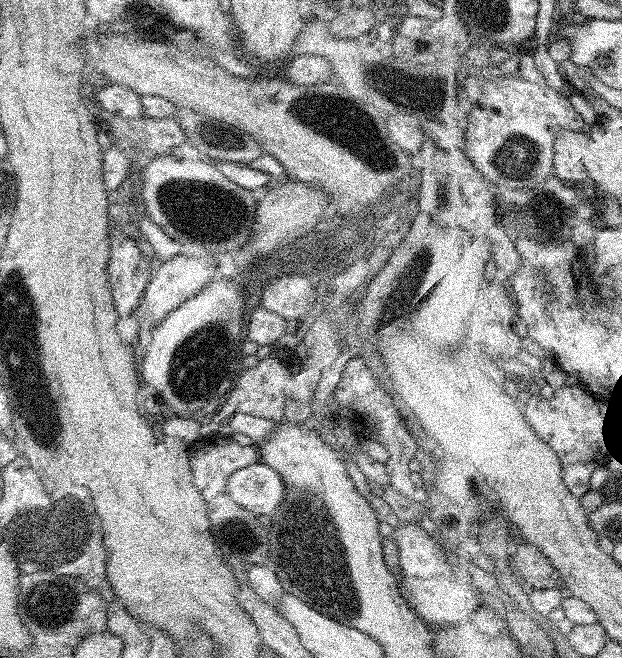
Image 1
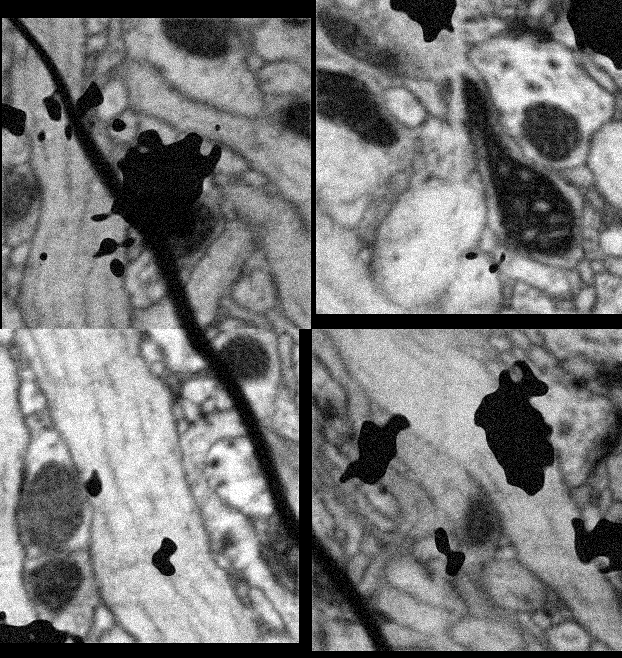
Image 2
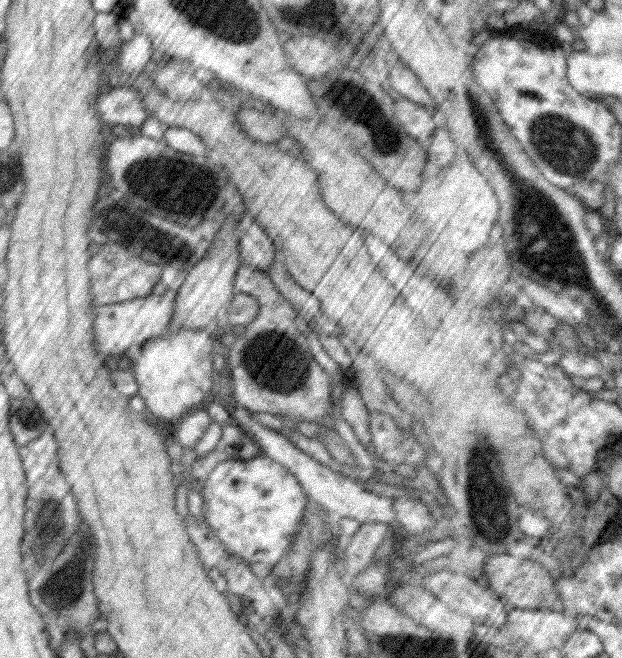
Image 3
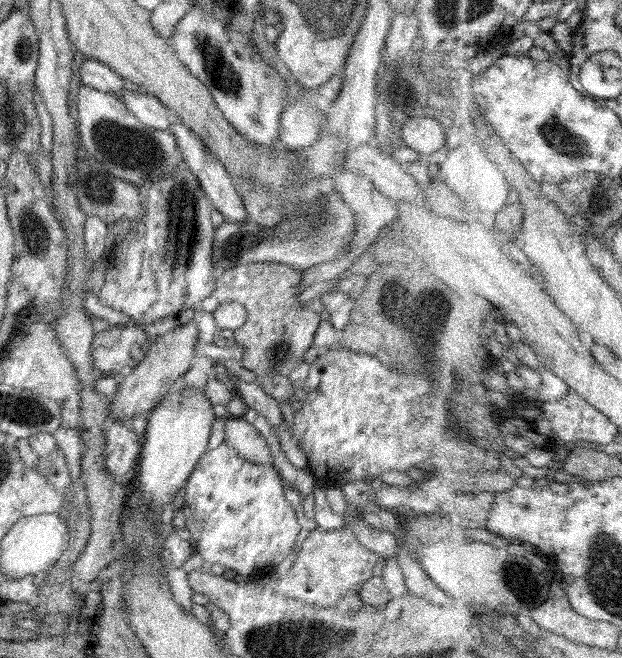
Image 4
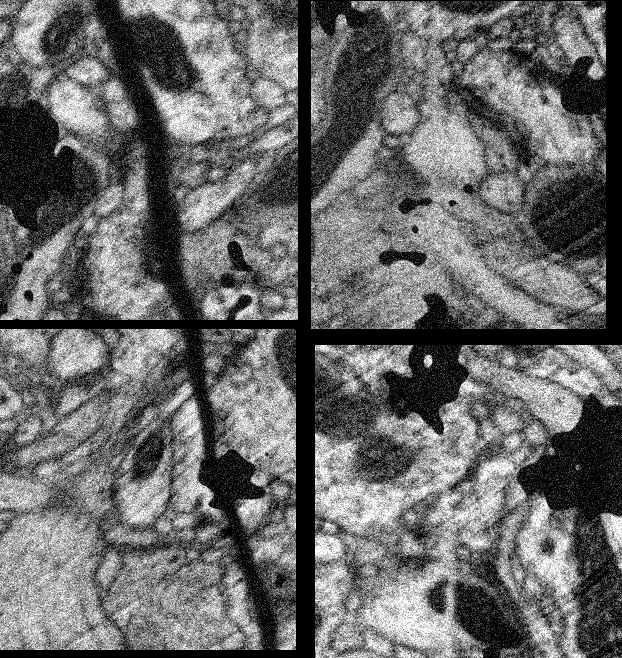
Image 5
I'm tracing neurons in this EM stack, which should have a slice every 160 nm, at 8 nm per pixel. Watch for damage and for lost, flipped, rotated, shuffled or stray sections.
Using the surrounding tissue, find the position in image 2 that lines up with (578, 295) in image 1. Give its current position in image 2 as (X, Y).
(571, 285)

